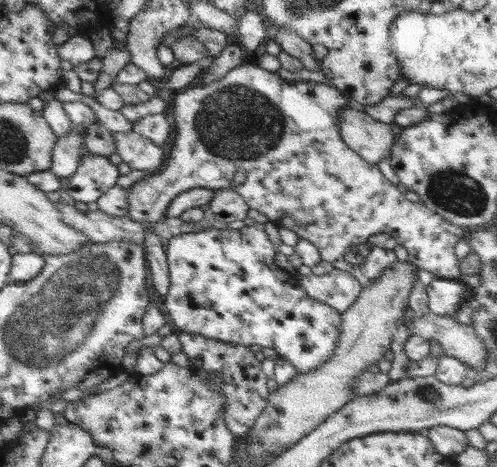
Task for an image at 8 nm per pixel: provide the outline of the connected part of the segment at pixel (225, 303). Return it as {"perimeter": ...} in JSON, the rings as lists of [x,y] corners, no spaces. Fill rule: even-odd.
{"perimeter":[[[255,223],[241,231],[205,229],[201,233],[185,233],[169,239],[167,247],[171,267],[169,295],[163,299],[163,309],[171,315],[179,333],[199,333],[237,345],[273,347],[277,357],[287,359],[299,375],[321,369],[333,355],[341,333],[341,313],[327,303],[307,295],[291,273],[281,271],[273,263],[273,249],[263,233],[263,225]]]}

